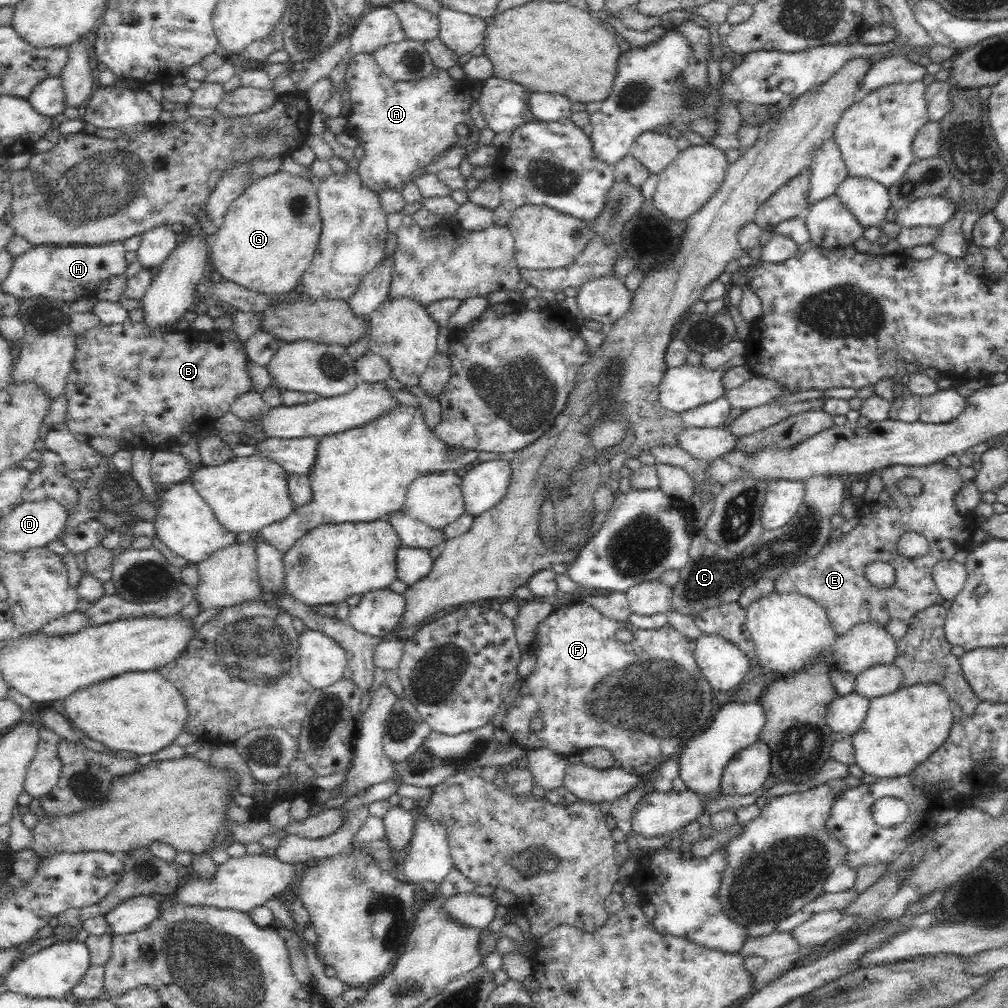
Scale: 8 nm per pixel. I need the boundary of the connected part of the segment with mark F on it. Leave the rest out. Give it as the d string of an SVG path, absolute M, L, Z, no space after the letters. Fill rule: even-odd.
M571 602L569 604L556 605L554 612L544 622L540 622L538 628L536 628L536 638L532 642L531 650L528 651L532 652L534 657L536 657L536 668L522 682L520 696L507 710L501 728L508 734L511 742L520 745L526 752L542 750L542 747L546 747L555 754L560 754L568 759L569 756L581 754L584 750L588 750L588 748L604 747L614 756L615 760L620 762L622 769L638 776L648 773L654 770L658 764L661 765L666 760L680 754L684 748L684 742L700 734L711 723L713 718L712 712L710 712L712 710L712 687L704 679L702 671L696 665L696 660L694 659L695 650L696 642L680 635L668 623L656 630L644 630L631 624L628 619L618 622L605 618L599 610L586 603ZM621 629L630 630L633 633L634 639L626 643L616 640L615 634ZM534 714L539 714L543 720L543 727L539 731L530 730L530 722L532 722Z

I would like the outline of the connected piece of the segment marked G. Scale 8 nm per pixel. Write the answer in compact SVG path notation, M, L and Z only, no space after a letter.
M276 172L250 184L232 202L224 221L212 235L210 244L214 270L222 275L222 279L260 294L282 296L294 290L309 268L321 236L322 220L317 190L317 181L286 172Z

